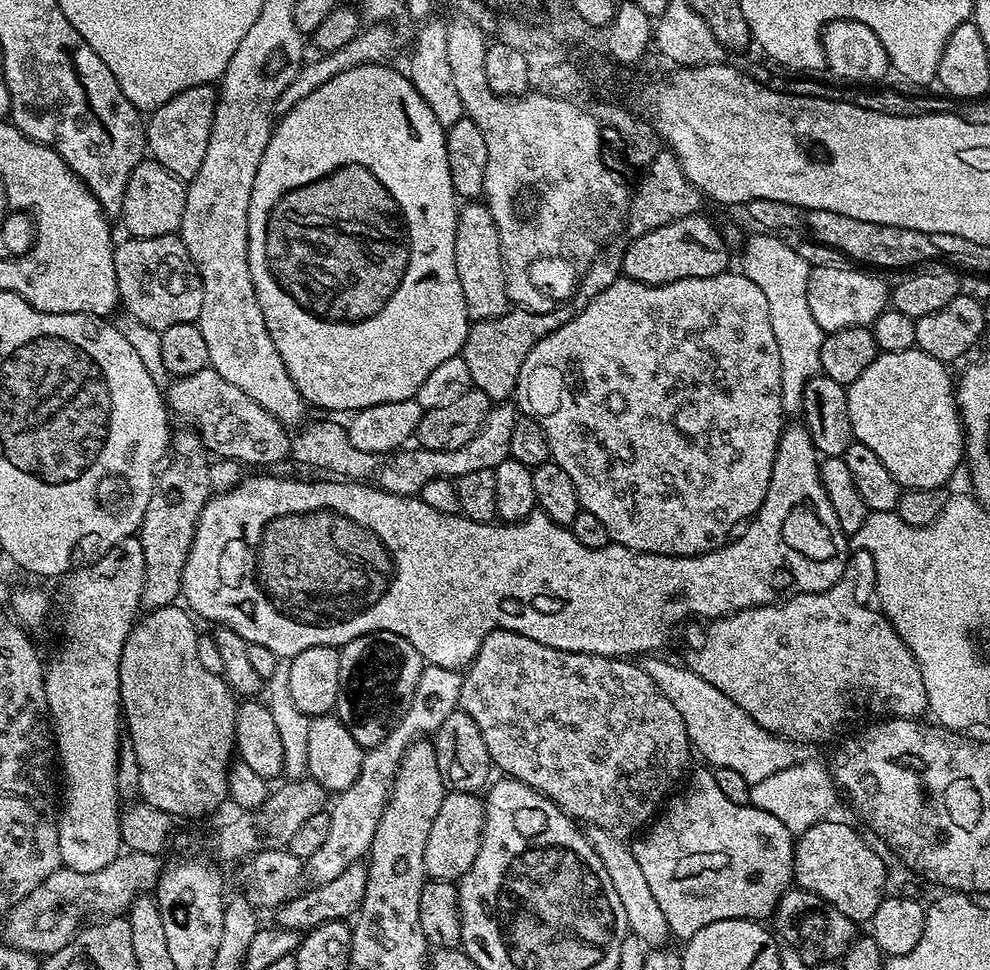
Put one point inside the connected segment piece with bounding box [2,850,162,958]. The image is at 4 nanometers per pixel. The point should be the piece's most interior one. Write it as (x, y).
(48, 918)

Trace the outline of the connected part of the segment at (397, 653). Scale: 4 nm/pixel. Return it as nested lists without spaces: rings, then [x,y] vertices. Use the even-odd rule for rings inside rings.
[[[371,632],[340,648],[342,674],[338,674],[338,698],[334,715],[350,730],[354,742],[365,750],[378,746],[404,717],[414,698],[425,661],[406,638],[393,632]]]

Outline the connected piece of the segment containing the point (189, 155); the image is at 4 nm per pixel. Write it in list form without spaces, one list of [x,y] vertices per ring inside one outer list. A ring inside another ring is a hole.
[[[212,84],[190,86],[182,94],[174,94],[162,106],[151,109],[146,120],[146,152],[151,159],[170,170],[182,181],[190,181],[202,170],[206,146],[210,146],[210,130],[216,113],[218,92]]]

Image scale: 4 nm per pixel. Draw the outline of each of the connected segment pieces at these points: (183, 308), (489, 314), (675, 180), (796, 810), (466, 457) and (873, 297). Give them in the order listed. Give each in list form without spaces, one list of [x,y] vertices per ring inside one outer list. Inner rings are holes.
[[[179,235],[125,239],[114,246],[115,274],[123,308],[125,306],[136,321],[154,332],[197,321],[202,304],[201,278]]]
[[[468,202],[459,209],[454,234],[454,266],[458,270],[458,282],[462,286],[469,317],[473,321],[493,320],[509,311],[498,226],[494,226],[487,203]]]
[[[660,150],[656,160],[643,173],[640,185],[634,188],[628,202],[628,219],[626,232],[635,238],[650,230],[658,230],[658,226],[666,226],[678,218],[697,215],[701,211],[702,194],[686,178],[682,166],[671,150]]]
[[[807,758],[801,759],[798,764],[788,769],[778,770],[770,777],[751,785],[751,789],[752,807],[774,814],[774,818],[778,818],[778,822],[782,822],[782,826],[786,826],[786,830],[794,834],[810,830],[810,826],[825,819],[831,813],[828,811],[836,804],[836,796],[838,797],[836,781],[832,779],[829,765]]]
[[[496,402],[491,405],[486,420],[482,422],[482,426],[477,433],[464,446],[456,450],[428,450],[419,446],[413,447],[413,452],[407,450],[397,451],[395,454],[389,455],[388,460],[379,465],[378,468],[378,484],[385,492],[390,494],[398,494],[399,496],[415,496],[420,493],[422,486],[426,486],[426,482],[434,482],[434,478],[442,477],[444,480],[455,481],[456,477],[462,474],[471,474],[473,470],[492,470],[498,466],[498,462],[506,462],[510,459],[510,442],[514,438],[514,422],[518,415],[518,409],[512,402]]]
[[[839,263],[818,265],[808,274],[806,299],[814,320],[825,334],[847,328],[866,328],[873,324],[890,304],[890,284],[875,271],[860,266],[839,268]]]

